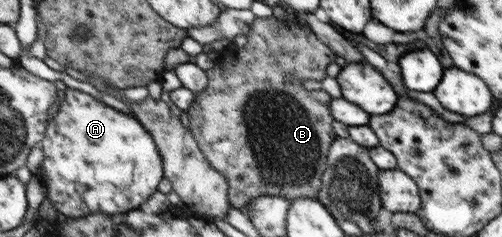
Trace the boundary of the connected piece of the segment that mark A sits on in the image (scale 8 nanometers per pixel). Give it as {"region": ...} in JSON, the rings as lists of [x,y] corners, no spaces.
{"region":[[[73,88],[64,90],[64,100],[48,123],[40,147],[44,152],[40,176],[43,185],[49,189],[47,197],[54,203],[60,216],[70,219],[87,217],[96,212],[120,218],[128,211],[140,209],[141,204],[157,192],[159,182],[165,177],[160,151],[152,135],[136,117]]]}

